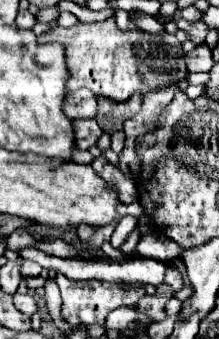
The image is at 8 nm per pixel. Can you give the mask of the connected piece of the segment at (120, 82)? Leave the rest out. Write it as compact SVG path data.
M114 19L76 23L74 27L58 29L54 33L64 45L66 65L72 75L72 79L68 79L68 91L86 87L94 95L104 95L112 101L126 101L136 91L146 91L150 87L158 89L186 79L186 63L182 59L184 51L176 35L164 33L160 37L140 29L120 31Z

